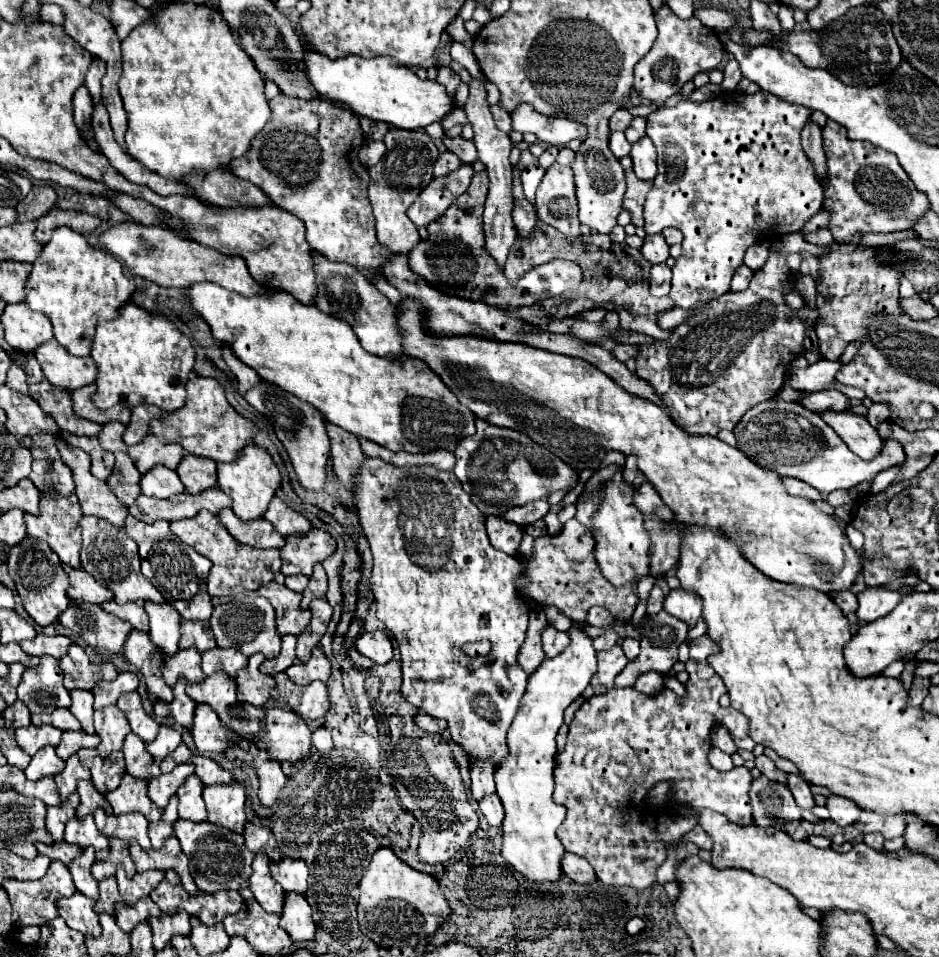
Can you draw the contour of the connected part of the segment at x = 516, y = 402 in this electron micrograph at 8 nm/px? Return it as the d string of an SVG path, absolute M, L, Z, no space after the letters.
M404 299L400 305L398 305L398 325L400 329L404 331L404 349L410 357L416 357L416 359L422 359L426 361L436 373L438 377L450 387L450 391L458 397L458 401L468 407L478 419L490 423L490 425L498 425L498 427L510 427L510 429L516 429L524 435L528 435L532 441L536 441L538 445L544 445L548 449L552 449L552 453L556 453L556 457L564 459L570 467L582 471L582 469L596 469L596 461L600 461L606 451L622 451L624 455L630 455L634 453L638 457L638 469L648 477L648 481L656 487L656 491L660 493L660 497L664 499L664 503L674 511L674 517L684 523L684 525L704 525L704 527L724 527L724 531L730 533L730 537L734 541L740 541L739 547L742 547L744 555L748 557L748 561L752 561L764 575L780 581L780 583L792 583L792 585L800 585L800 587L814 587L818 591L842 591L842 589L850 589L856 581L856 577L862 573L864 569L864 555L858 553L848 537L846 537L846 531L844 531L844 521L838 519L836 515L828 515L826 509L814 501L808 501L808 499L802 499L802 497L792 497L782 479L770 471L770 469L762 469L758 467L754 461L750 461L740 449L736 447L730 447L726 445L724 441L720 441L718 437L704 437L704 435L688 435L684 429L680 429L666 413L664 407L658 407L654 405L652 401L648 399L640 399L632 393L628 393L626 389L622 389L620 385L616 385L616 381L612 381L612 377L608 377L606 373L602 373L600 369L596 369L594 365L590 365L588 361L582 361L582 359L576 359L576 357L568 357L568 355L556 355L556 353L548 353L544 349L536 349L536 347L530 347L530 345L520 345L520 343L498 343L498 341L490 341L490 339L482 339L482 337L428 337L424 333L424 317L420 317L420 305L416 305L416 301L408 301Z

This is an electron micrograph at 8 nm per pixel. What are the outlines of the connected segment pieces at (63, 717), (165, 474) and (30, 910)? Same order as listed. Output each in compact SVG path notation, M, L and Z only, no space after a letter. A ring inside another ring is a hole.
M56 709L54 713L42 713L42 715L32 715L32 723L36 727L40 725L52 725L58 727L60 731L80 731L80 723L68 709Z
M156 465L154 469L150 469L148 473L142 475L140 489L148 497L168 499L168 497L184 491L184 485L182 485L180 477L176 475L176 471L164 467L164 465Z
M54 861L48 869L48 873L40 879L40 881L16 881L16 879L8 879L2 885L10 897L12 903L12 919L16 927L26 927L26 925L44 925L48 921L52 921L58 913L56 913L56 901L62 897L70 897L72 893L76 893L72 875L68 871L68 867L62 861Z

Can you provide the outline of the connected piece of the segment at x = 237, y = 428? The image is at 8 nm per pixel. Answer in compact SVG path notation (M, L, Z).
M194 377L186 383L186 403L178 411L164 413L160 419L150 421L150 431L164 441L176 441L184 447L186 453L208 457L214 461L234 461L240 449L256 435L256 425L234 411L234 407L226 401L224 389L216 379L210 377Z

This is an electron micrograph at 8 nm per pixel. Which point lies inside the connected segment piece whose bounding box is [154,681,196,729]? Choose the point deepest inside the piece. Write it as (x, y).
(181, 710)

